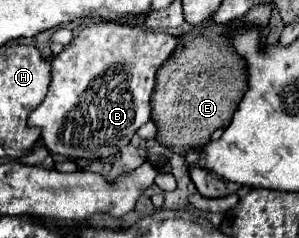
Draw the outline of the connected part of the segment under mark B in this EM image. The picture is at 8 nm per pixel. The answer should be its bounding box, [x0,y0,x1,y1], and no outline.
[28,21,178,159]

